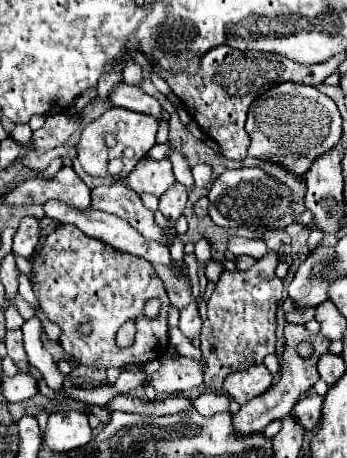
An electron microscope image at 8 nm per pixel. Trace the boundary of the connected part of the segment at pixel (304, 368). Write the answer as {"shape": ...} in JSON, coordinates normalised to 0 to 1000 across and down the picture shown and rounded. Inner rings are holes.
{"shape":[[[824,710],[818,714],[818,740],[824,740],[818,745],[818,775],[813,775],[818,793],[813,793],[813,810],[807,810],[813,823],[807,823],[807,832],[795,841],[784,841],[749,867],[732,867],[720,880],[692,889],[692,897],[674,906],[674,932],[692,945],[755,941],[778,919],[795,919],[795,915],[813,915],[818,906],[830,906],[841,897],[841,889],[853,884],[853,876],[893,854],[893,845],[899,845],[899,836],[911,836],[911,828],[922,828],[911,793],[916,793],[916,779],[945,766],[951,745],[939,736],[928,736],[928,731],[882,727],[876,710]],[[870,745],[888,745],[905,758],[905,771],[893,779],[865,779],[859,753]]]}

